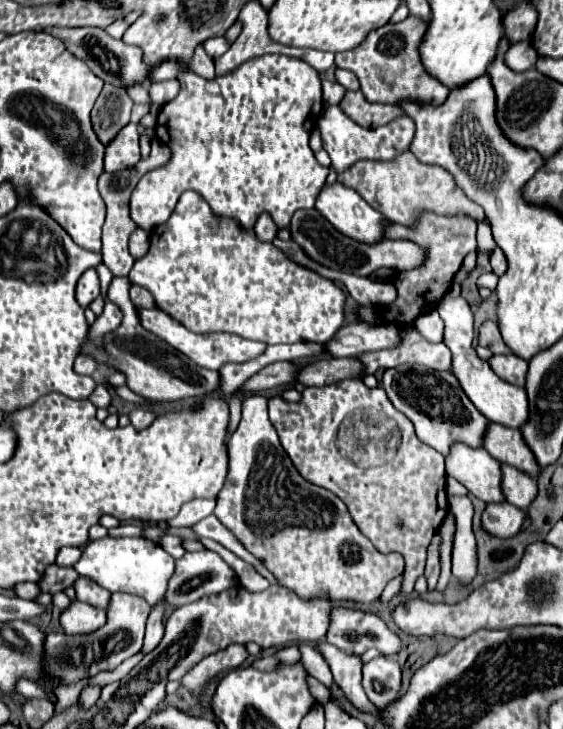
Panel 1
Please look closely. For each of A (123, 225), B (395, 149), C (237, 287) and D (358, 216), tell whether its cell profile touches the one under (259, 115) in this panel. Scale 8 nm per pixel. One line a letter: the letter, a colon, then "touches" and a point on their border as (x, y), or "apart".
A: touches (144, 175)
B: touches (318, 116)
C: touches (208, 205)
D: touches (318, 195)

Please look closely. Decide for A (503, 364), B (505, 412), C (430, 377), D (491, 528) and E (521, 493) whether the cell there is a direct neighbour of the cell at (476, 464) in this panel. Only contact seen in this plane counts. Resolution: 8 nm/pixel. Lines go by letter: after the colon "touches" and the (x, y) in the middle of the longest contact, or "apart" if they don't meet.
A: apart
B: apart
C: touches (464, 445)
D: touches (496, 503)
E: touches (501, 483)

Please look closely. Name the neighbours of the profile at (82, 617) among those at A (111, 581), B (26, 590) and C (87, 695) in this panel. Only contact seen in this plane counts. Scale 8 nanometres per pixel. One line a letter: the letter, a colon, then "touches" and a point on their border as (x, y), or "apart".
A: apart
B: apart
C: apart

